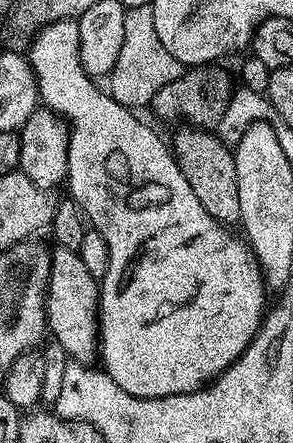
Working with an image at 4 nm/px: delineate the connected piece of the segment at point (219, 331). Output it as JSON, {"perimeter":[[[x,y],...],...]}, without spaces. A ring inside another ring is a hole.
{"perimeter":[[[73,19],[56,21],[44,26],[34,37],[32,45],[28,49],[28,59],[35,73],[37,95],[41,103],[50,110],[55,111],[61,118],[70,123],[70,137],[68,139],[68,177],[66,179],[67,193],[73,202],[77,202],[80,211],[90,223],[91,229],[96,230],[102,240],[106,240],[106,248],[109,252],[106,276],[99,279],[100,284],[100,308],[98,321],[100,324],[100,336],[98,339],[98,358],[102,363],[104,373],[111,376],[114,384],[122,388],[122,392],[130,392],[132,396],[139,398],[161,398],[162,396],[174,396],[175,394],[193,394],[203,386],[213,382],[226,368],[230,368],[246,352],[248,345],[254,340],[254,336],[260,331],[261,321],[266,313],[264,306],[264,294],[266,287],[264,275],[260,265],[257,264],[252,254],[252,247],[243,237],[235,238],[231,229],[221,226],[202,204],[198,204],[198,196],[194,196],[194,188],[186,180],[182,168],[176,162],[175,153],[170,149],[167,141],[163,142],[142,119],[139,113],[133,112],[129,107],[123,106],[118,100],[114,100],[111,93],[99,90],[97,83],[89,78],[84,70],[80,58],[80,37],[78,36],[79,23]]]}

